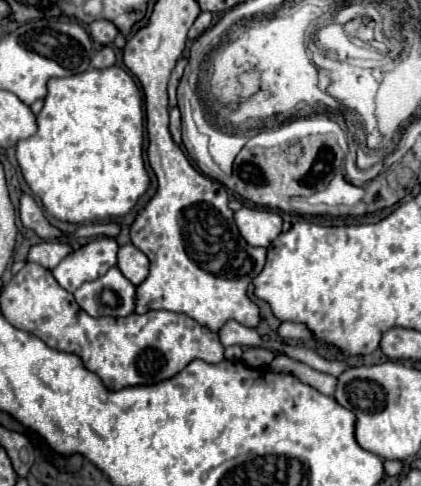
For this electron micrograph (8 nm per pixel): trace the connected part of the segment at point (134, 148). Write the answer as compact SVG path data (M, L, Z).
M115 65L107 67L105 71L97 71L97 69L91 67L81 75L71 75L71 77L63 77L63 79L51 79L47 89L49 89L49 93L45 97L45 107L37 115L37 133L27 141L17 143L17 161L19 161L23 177L25 177L27 185L31 187L34 196L41 199L41 203L43 203L43 207L45 207L45 211L49 215L53 215L55 219L67 221L67 223L93 223L93 221L107 219L107 217L123 217L129 211L133 211L139 197L145 195L147 189L151 187L151 179L147 175L145 161L143 161L143 99L141 99L141 91L135 85L133 77L127 71L123 71L121 67L115 67Z

